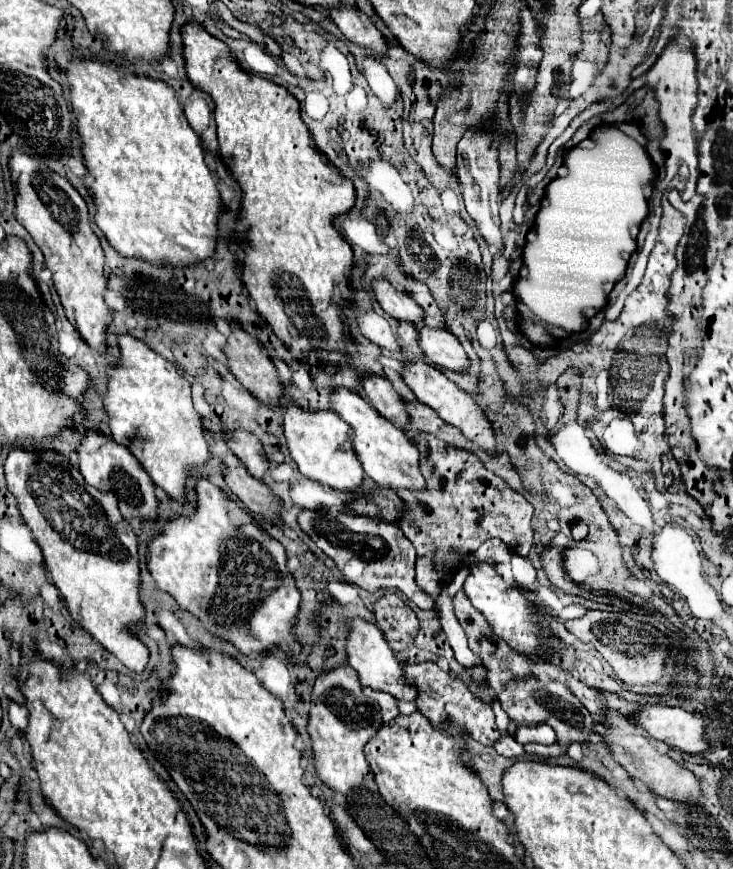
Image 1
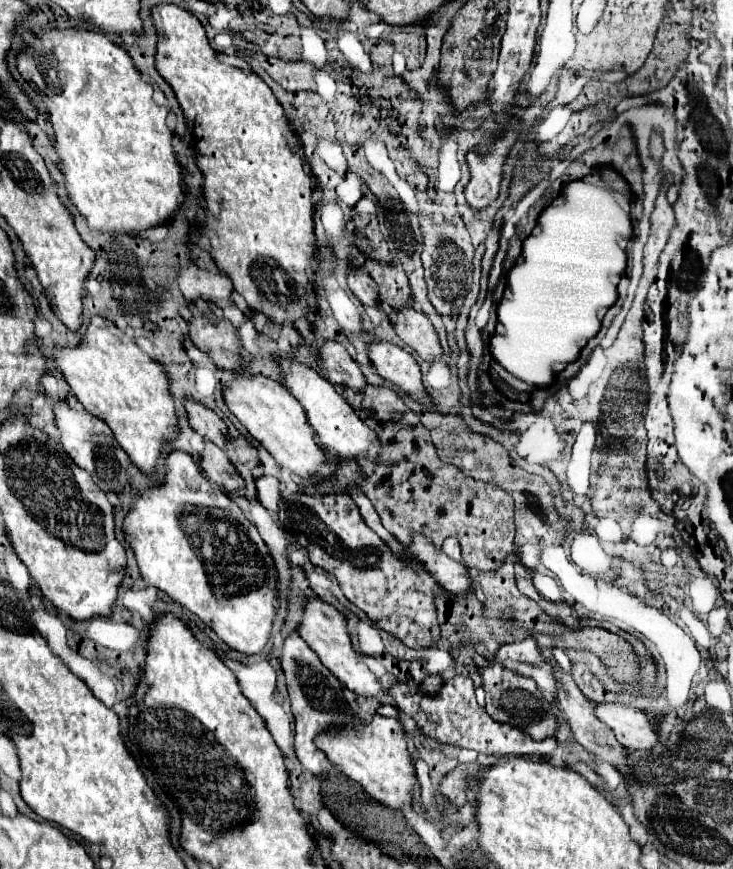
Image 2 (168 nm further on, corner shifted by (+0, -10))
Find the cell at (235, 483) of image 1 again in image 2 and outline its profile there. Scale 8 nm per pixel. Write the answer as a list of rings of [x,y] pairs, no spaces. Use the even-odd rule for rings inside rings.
[[[207,441],[207,447],[201,453],[201,465],[205,469],[207,479],[211,479],[213,483],[225,487],[227,491],[239,491],[239,493],[245,491],[243,477],[239,475],[235,465],[229,461],[227,453],[217,445]]]

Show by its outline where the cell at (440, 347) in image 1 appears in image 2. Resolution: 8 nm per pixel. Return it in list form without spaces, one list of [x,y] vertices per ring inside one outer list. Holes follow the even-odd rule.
[[[405,309],[397,313],[397,321],[393,321],[395,333],[401,341],[405,341],[423,361],[435,361],[445,355],[439,335],[431,323],[431,319],[419,309]]]

